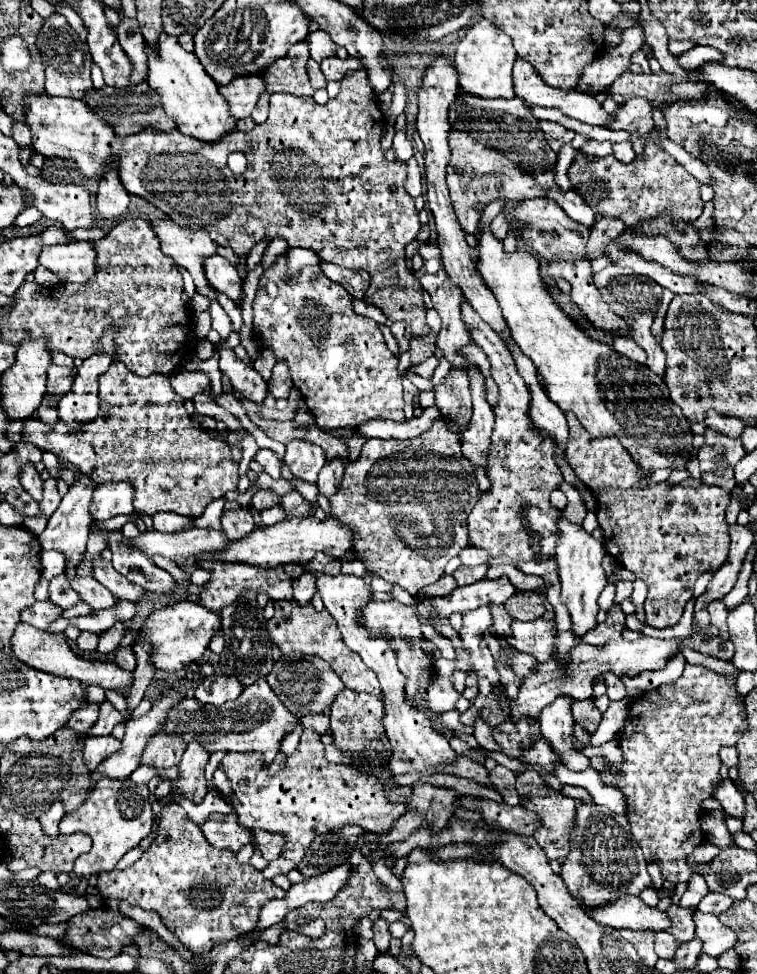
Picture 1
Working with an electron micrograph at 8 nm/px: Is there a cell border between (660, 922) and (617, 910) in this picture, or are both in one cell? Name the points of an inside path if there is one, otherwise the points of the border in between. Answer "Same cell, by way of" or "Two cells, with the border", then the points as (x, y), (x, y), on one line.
Same cell, by way of (639, 918)

